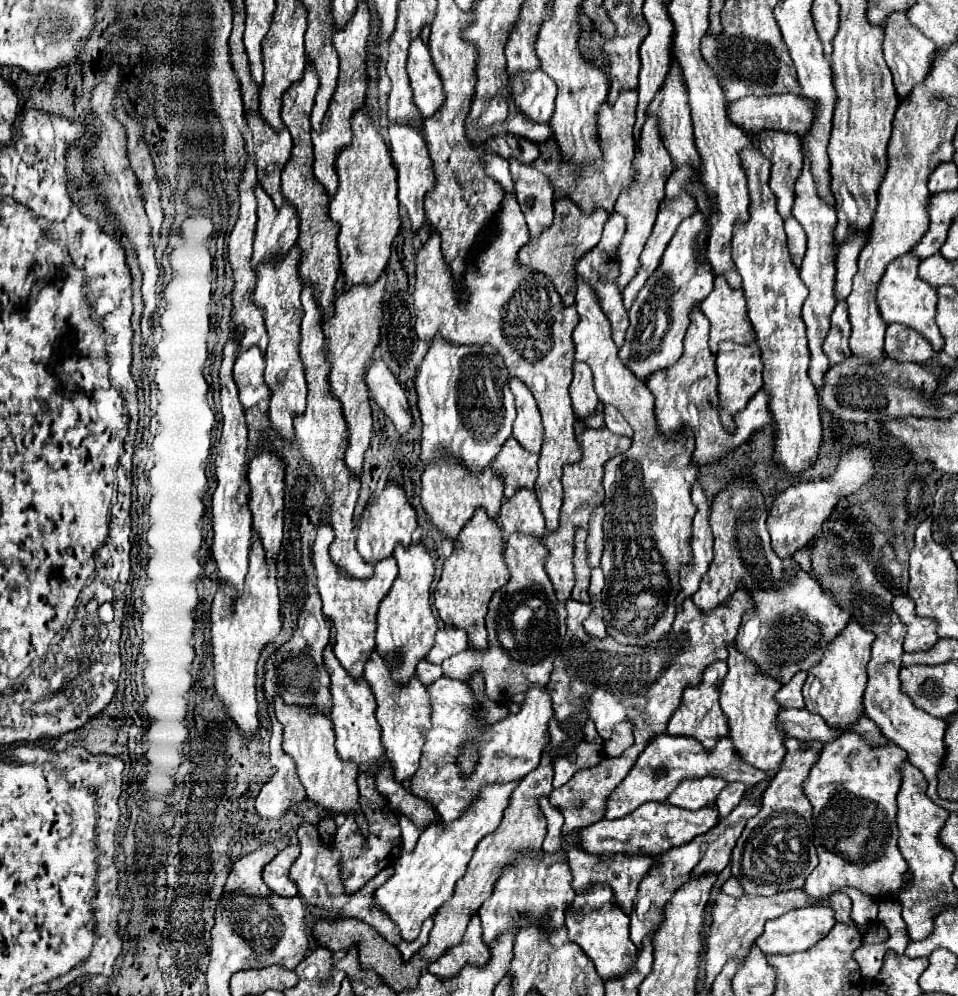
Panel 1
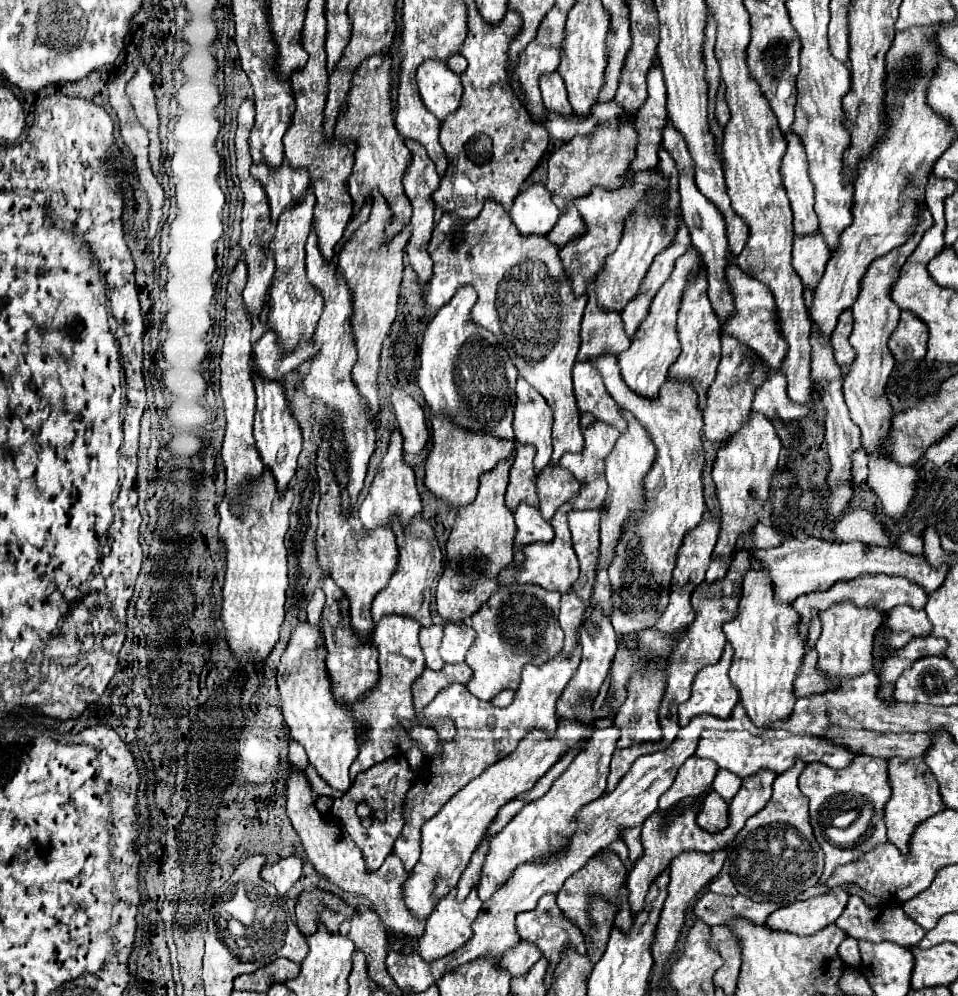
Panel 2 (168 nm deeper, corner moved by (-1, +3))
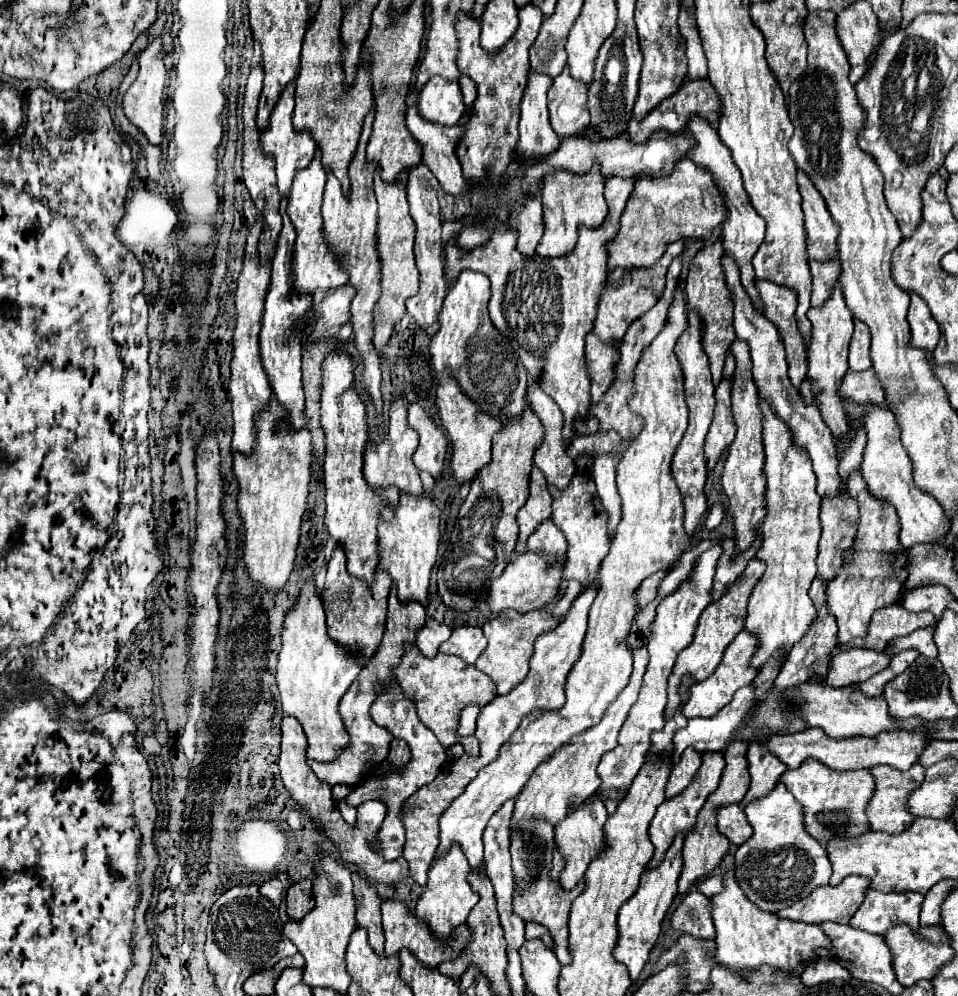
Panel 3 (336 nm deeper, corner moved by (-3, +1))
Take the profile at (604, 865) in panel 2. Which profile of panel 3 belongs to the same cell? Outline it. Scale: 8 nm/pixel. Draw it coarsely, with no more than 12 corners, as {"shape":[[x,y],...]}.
{"shape":[[582,804],[554,828],[572,890],[606,848],[606,808]]}

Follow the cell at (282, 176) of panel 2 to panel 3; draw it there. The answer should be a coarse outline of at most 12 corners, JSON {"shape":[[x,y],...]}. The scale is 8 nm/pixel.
{"shape":[[294,82],[282,92],[262,152],[276,162],[278,190],[286,198],[294,174],[316,152],[310,134],[292,128]]}

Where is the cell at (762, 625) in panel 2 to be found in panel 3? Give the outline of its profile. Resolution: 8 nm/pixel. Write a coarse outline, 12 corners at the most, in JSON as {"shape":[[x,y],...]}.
{"shape":[[766,402],[766,564],[744,630],[750,666],[788,658],[818,618],[820,496]]}

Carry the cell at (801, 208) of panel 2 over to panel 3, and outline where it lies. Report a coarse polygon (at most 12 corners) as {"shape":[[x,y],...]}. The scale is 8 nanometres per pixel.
{"shape":[[798,170],[806,252],[810,260],[836,256],[838,226],[822,194]]}

